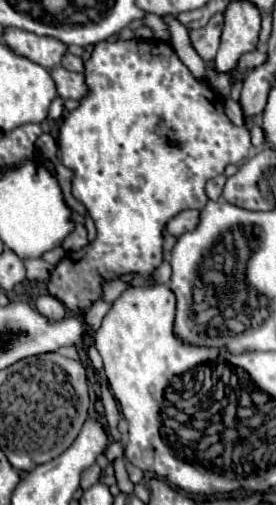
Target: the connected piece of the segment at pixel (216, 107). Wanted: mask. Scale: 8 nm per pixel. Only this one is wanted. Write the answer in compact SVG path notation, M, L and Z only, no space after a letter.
M116 40L116 42L100 42L96 44L94 52L92 52L92 58L84 62L86 64L86 84L90 88L90 94L88 98L80 100L80 106L66 114L64 118L64 124L60 128L60 160L66 168L70 168L74 172L72 176L72 196L82 202L88 210L88 214L92 216L94 224L96 224L96 238L92 242L88 242L82 250L78 252L70 252L66 258L62 258L56 268L52 270L50 274L50 280L48 280L48 292L52 296L56 296L68 310L72 312L86 312L92 308L94 302L102 300L102 286L110 280L118 280L126 274L136 274L136 276L142 276L142 278L152 278L154 270L162 264L164 260L164 254L162 254L162 246L164 246L164 230L166 230L166 224L182 210L186 208L204 208L206 202L208 202L208 196L204 194L204 184L206 180L218 176L224 172L224 168L228 164L238 164L242 162L246 156L248 156L248 150L252 148L252 142L250 142L250 132L246 126L234 126L228 116L224 114L224 100L220 100L220 96L216 92L212 92L212 88L208 88L204 82L198 82L192 72L180 62L180 58L176 56L174 48L168 44L168 42L160 42L160 40Z

